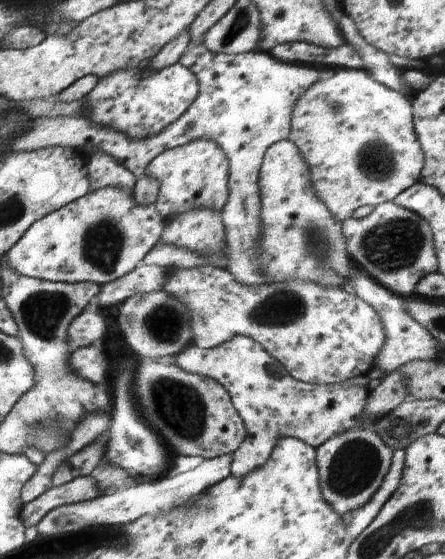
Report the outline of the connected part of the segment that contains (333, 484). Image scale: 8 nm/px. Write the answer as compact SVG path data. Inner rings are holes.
M357 427L332 436L319 446L319 480L323 480L323 494L327 504L340 517L359 511L381 488L393 464L391 448L375 431Z

